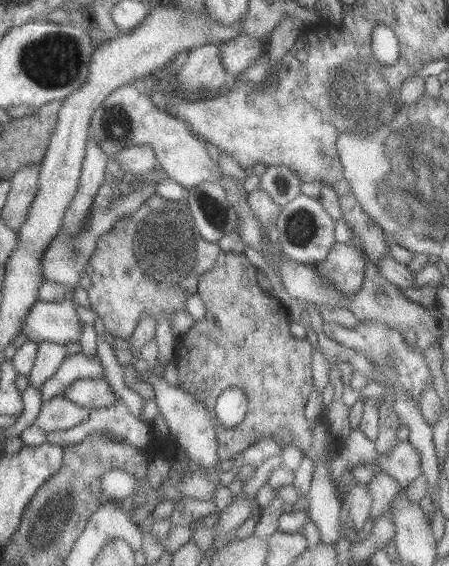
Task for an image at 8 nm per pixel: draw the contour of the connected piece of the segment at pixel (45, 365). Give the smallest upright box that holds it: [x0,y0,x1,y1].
[26,342,66,389]

